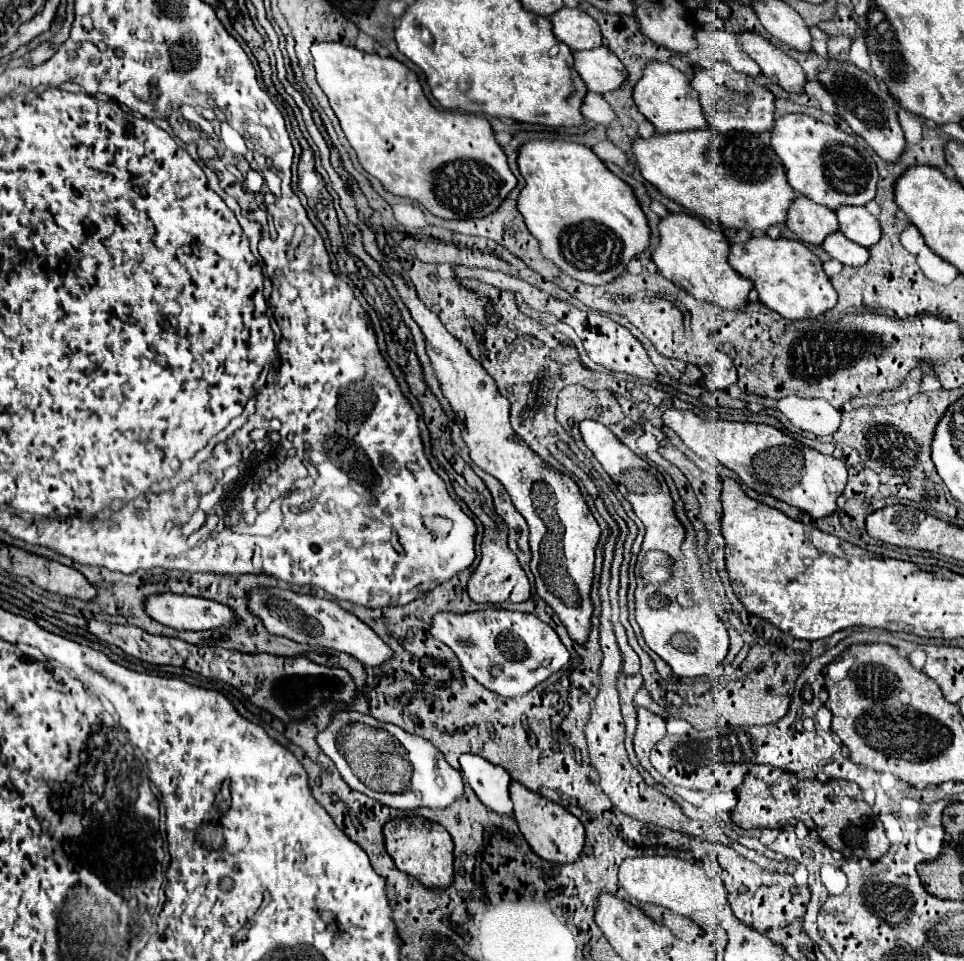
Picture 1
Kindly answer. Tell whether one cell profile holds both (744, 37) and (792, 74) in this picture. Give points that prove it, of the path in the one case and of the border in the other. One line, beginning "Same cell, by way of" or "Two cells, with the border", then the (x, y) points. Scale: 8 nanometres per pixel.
Same cell, by way of (777, 64), (789, 73)

